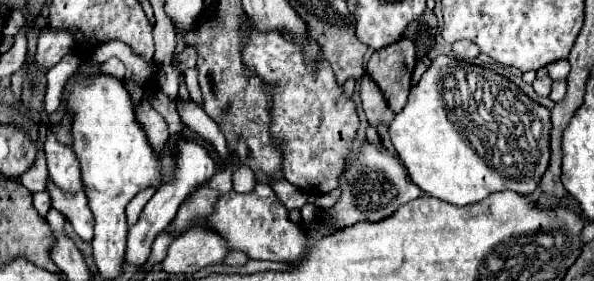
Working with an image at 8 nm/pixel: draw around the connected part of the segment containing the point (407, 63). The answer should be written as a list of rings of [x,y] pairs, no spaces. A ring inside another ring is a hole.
[[[401,37],[389,47],[375,51],[367,63],[367,75],[379,85],[395,113],[403,111],[405,105],[401,103],[405,103],[409,97],[415,61],[417,51],[413,41]]]

